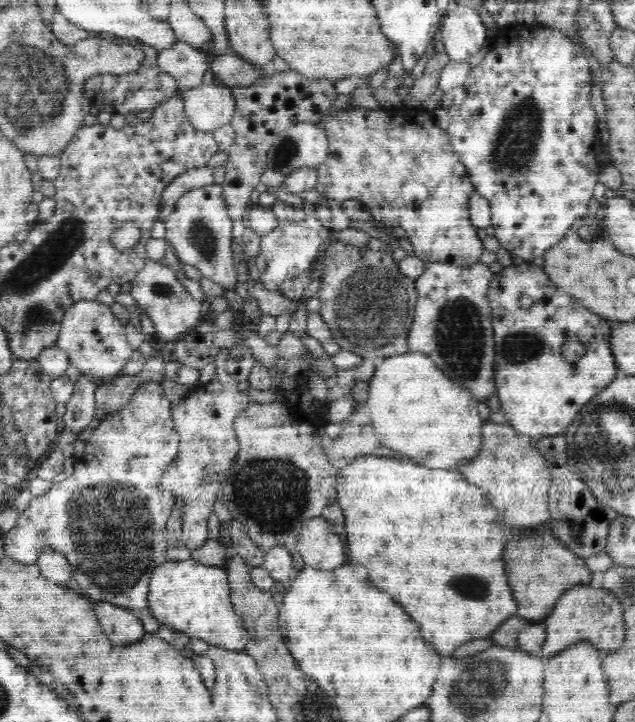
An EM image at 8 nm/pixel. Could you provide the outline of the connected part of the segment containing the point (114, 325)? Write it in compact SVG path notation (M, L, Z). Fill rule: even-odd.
M97 300L78 301L66 310L60 323L56 345L68 355L69 362L78 368L81 374L98 383L118 377L134 352L126 339L125 326L114 316L111 306Z

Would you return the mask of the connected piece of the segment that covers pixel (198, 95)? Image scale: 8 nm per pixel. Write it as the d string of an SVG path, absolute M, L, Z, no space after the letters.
M219 82L183 91L182 99L191 125L202 132L213 132L230 123L236 108L231 87Z

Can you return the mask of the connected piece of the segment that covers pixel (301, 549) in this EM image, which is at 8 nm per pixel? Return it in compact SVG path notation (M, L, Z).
M324 517L304 522L297 550L305 566L318 570L334 570L346 562L344 542L334 534L332 524Z

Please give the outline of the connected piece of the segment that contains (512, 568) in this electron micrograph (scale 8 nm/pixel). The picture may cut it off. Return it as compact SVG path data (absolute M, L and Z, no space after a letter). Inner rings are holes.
M532 536L524 540L510 540L504 550L506 576L518 602L518 616L529 622L544 620L552 614L558 598L576 584L591 584L593 574L585 559L574 554L566 545L551 536Z

